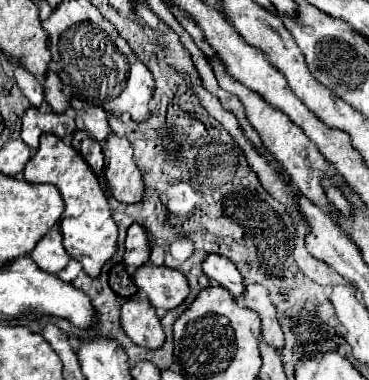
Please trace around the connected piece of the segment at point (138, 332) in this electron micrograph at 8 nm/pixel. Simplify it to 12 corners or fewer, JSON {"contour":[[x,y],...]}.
{"contour":[[125,298],[121,326],[139,346],[165,342],[147,298]]}

